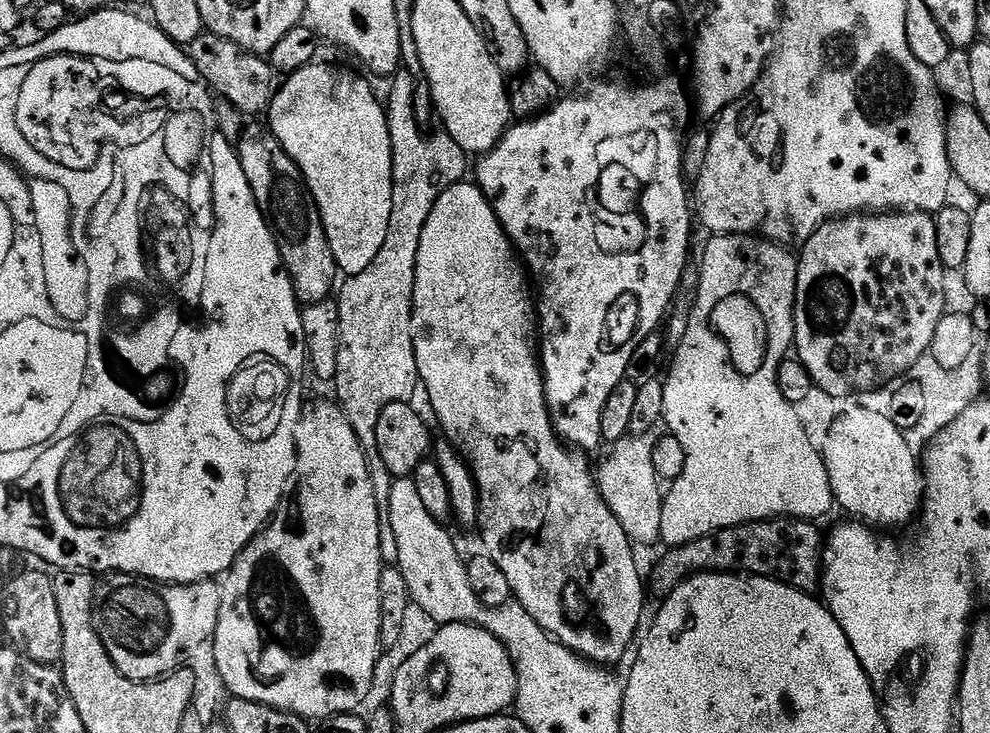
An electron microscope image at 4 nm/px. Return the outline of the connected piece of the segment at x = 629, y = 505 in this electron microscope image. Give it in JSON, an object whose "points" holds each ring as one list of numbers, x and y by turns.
{"points":[[627,434,620,440,613,440,607,445,608,453,601,458,600,465,594,468,596,485,606,506,610,506,614,518,622,522,622,530,626,530,629,540,636,546,661,539,664,492,654,470,652,441,653,437,648,434]]}

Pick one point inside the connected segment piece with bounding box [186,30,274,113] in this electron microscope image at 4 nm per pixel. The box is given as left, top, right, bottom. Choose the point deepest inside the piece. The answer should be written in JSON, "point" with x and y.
{"point":[244,78]}

